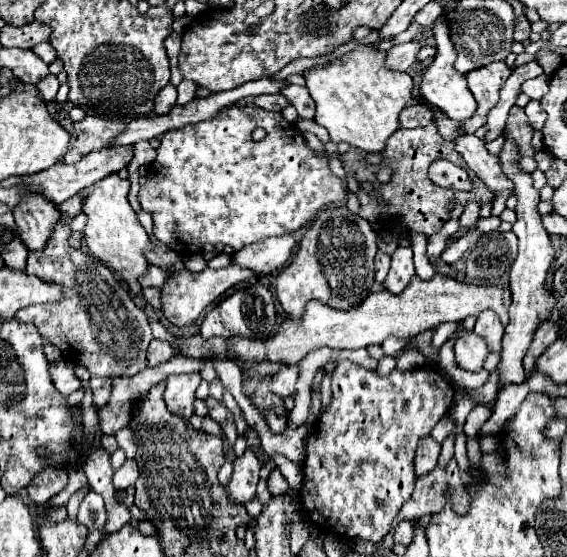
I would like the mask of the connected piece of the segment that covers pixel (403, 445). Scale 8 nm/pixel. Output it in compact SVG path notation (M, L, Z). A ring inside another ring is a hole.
M338 361L332 371L332 401L316 423L318 437L308 437L302 505L310 521L350 539L382 541L404 501L414 491L414 451L422 437L448 413L454 387L434 369L392 369L380 377L352 361Z

